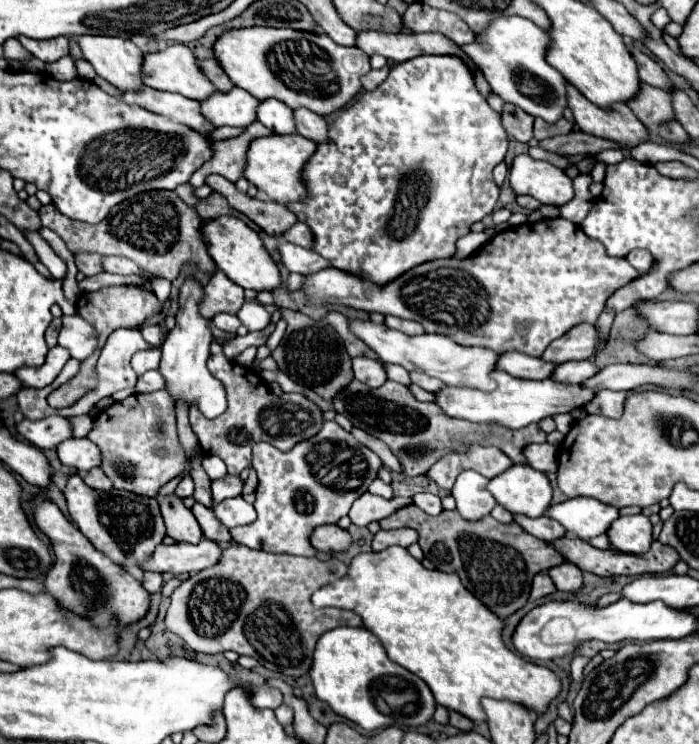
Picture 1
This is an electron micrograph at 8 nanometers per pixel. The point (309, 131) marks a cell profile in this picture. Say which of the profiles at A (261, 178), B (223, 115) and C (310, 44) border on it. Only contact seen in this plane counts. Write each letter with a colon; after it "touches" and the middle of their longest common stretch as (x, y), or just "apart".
A: touches (306, 138)
B: apart
C: touches (309, 110)

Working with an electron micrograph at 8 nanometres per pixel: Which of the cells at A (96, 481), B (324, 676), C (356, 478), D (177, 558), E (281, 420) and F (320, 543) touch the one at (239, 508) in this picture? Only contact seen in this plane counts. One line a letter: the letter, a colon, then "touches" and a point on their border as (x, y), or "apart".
A: apart
B: apart
C: touches (250, 522)
D: apart
E: apart
F: apart

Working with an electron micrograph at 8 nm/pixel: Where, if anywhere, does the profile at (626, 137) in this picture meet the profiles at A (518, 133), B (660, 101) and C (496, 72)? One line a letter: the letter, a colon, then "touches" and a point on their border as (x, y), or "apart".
A: apart
B: touches (637, 117)
C: touches (566, 96)

